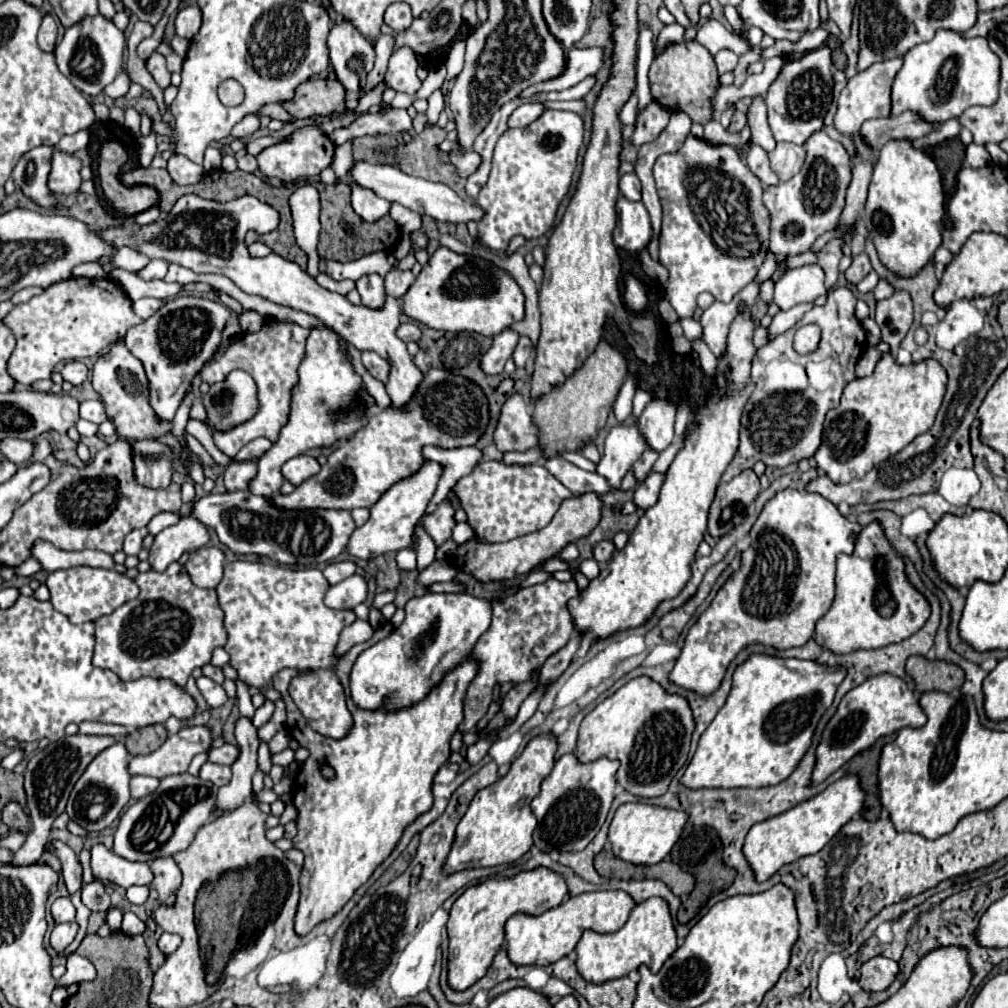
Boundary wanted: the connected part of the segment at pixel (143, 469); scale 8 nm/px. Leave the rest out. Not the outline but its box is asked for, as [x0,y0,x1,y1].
[131,438,179,488]

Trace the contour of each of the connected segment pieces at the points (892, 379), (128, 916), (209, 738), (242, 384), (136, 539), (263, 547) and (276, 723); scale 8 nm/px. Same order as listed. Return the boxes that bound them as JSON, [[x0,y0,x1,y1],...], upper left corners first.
[[815,354,947,484],[121,912,145,934],[129,726,213,778],[199,370,257,432],[123,528,149,554],[191,490,355,564],[259,700,287,742]]

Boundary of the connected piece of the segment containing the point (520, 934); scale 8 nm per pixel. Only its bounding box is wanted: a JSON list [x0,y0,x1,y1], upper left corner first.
[505,890,635,966]

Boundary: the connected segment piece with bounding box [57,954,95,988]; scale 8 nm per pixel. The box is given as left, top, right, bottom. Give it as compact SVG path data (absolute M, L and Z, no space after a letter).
M71 954L67 958L67 972L57 980L57 988L63 988L71 982L83 982L83 980L93 980L93 978L95 978L93 964L79 954Z

